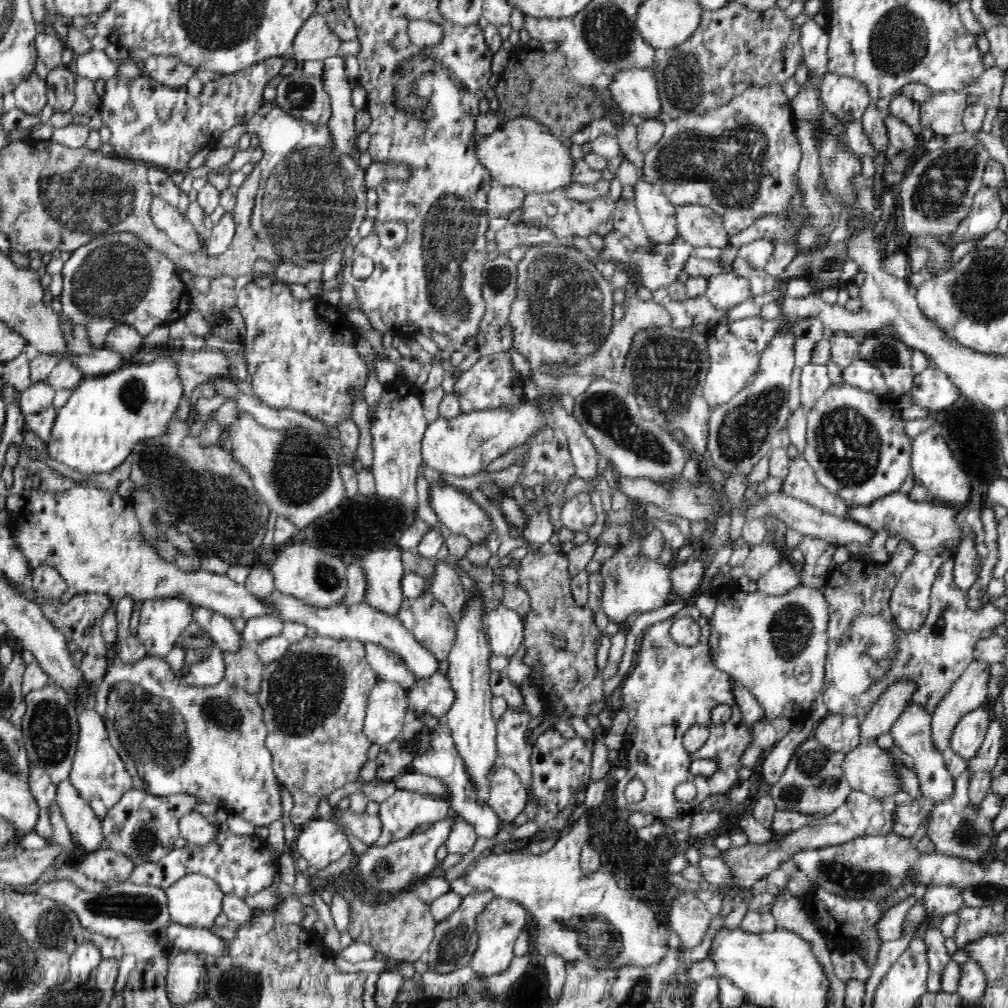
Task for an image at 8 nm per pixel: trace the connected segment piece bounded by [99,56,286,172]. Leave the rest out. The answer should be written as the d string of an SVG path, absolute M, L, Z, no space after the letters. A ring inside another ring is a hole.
M276 56L234 74L218 73L216 81L204 85L197 97L189 96L186 86L166 86L144 73L135 79L106 80L99 110L103 125L111 132L113 155L144 161L169 172L185 172L192 156L202 150L216 150L217 140L225 130L247 121L263 105L266 84L274 80L285 63Z

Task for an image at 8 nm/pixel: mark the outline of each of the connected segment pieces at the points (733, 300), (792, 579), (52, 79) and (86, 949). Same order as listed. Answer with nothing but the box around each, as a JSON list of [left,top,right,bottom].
[[705,271,752,310],[757,560,800,595],[45,65,75,112],[68,943,102,988]]

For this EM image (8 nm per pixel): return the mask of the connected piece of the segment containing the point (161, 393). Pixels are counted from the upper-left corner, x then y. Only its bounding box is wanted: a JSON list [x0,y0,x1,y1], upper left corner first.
[46,358,183,475]

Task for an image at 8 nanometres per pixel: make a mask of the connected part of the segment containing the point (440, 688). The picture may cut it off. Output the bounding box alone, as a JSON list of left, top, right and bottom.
[407,674,456,719]

